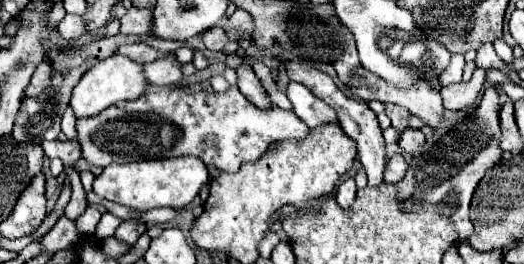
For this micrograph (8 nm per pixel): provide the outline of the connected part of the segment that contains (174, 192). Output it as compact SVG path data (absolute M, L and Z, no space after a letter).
M174 157L174 159L158 159L158 161L138 161L138 163L124 163L124 165L108 165L96 179L94 179L94 193L114 201L118 205L126 205L140 211L150 211L156 207L172 207L172 209L184 209L202 189L204 183L208 183L210 175L202 159L196 157Z

